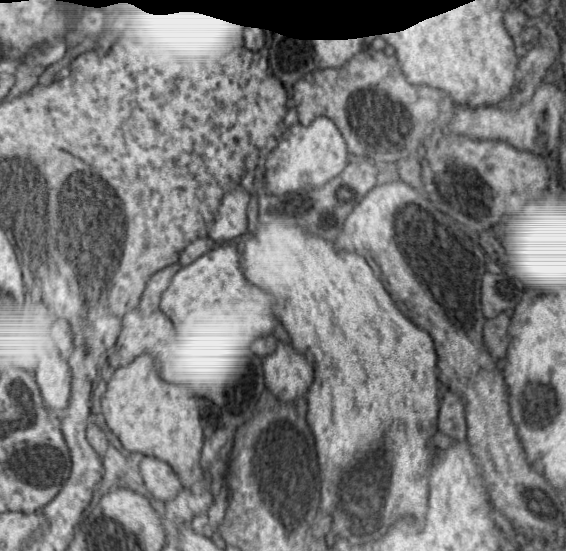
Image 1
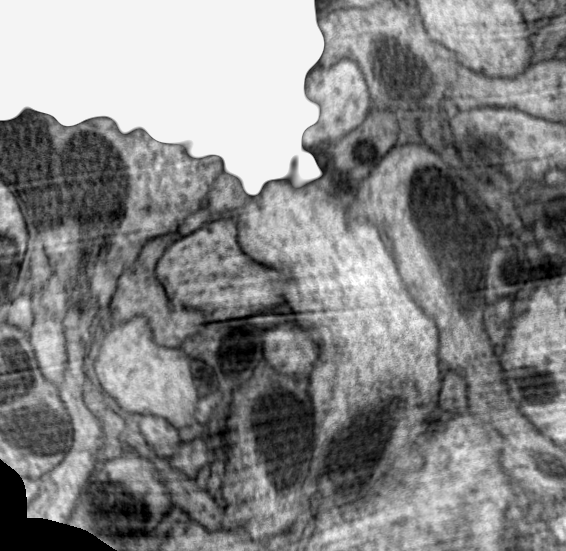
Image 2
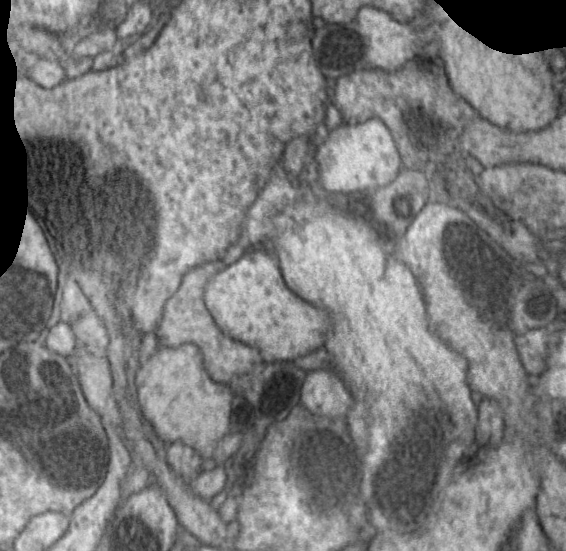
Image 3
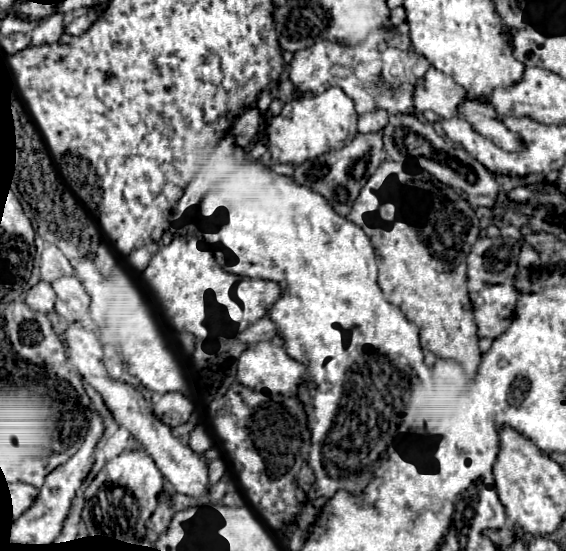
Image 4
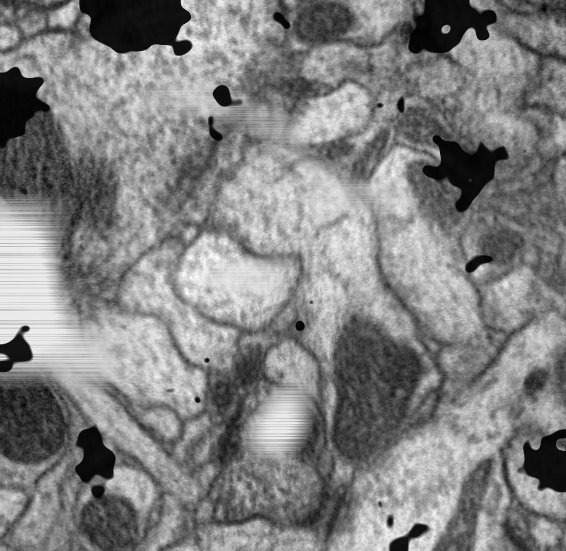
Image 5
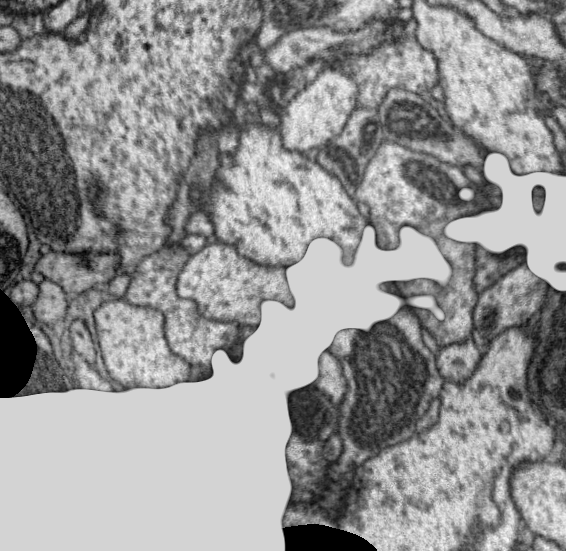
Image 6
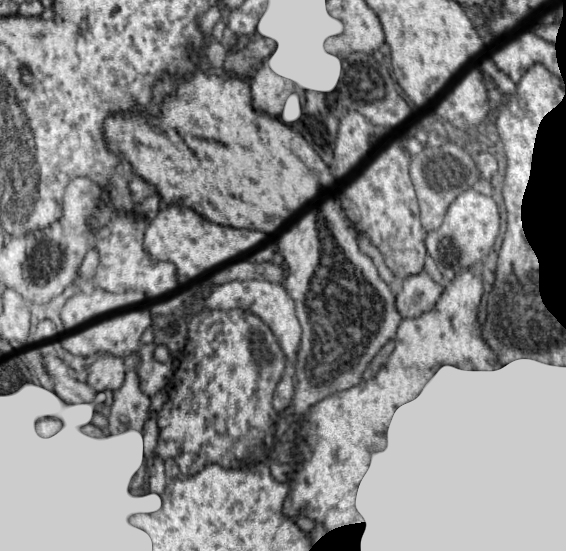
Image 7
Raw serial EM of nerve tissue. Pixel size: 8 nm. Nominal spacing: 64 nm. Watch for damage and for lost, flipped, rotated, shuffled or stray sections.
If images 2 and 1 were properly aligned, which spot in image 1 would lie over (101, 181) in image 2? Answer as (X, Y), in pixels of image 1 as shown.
(98, 221)

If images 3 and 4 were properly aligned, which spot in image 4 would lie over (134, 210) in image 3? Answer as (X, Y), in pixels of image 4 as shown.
(84, 187)

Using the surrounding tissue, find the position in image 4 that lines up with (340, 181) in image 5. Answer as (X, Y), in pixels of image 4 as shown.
(325, 202)

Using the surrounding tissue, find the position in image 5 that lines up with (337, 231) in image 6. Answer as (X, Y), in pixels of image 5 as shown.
(339, 217)

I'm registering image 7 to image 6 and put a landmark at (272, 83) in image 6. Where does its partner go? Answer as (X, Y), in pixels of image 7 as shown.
(240, 48)

